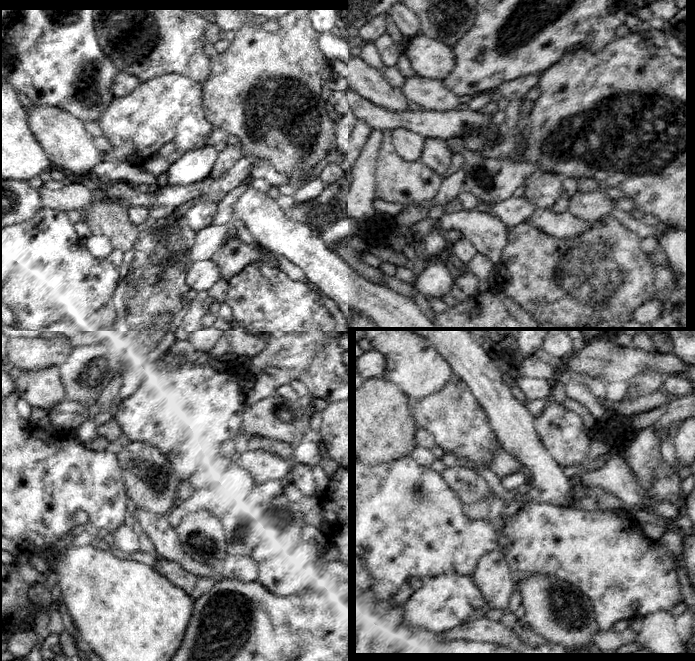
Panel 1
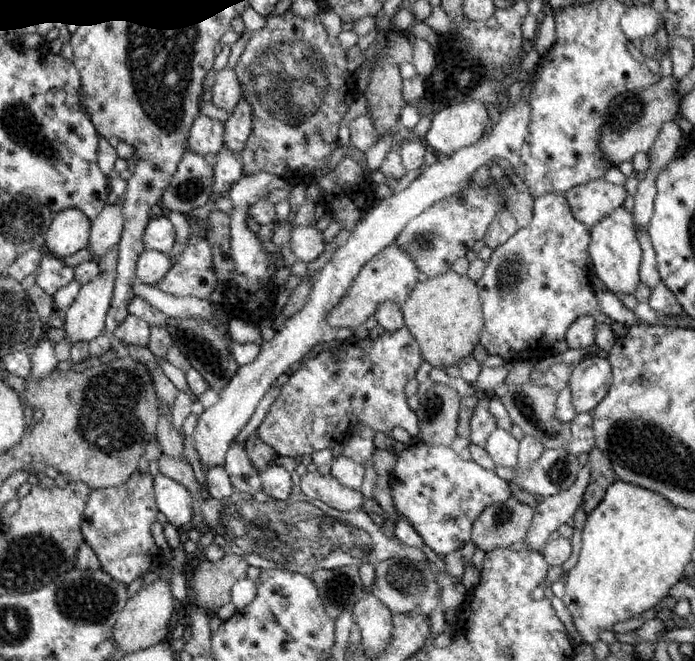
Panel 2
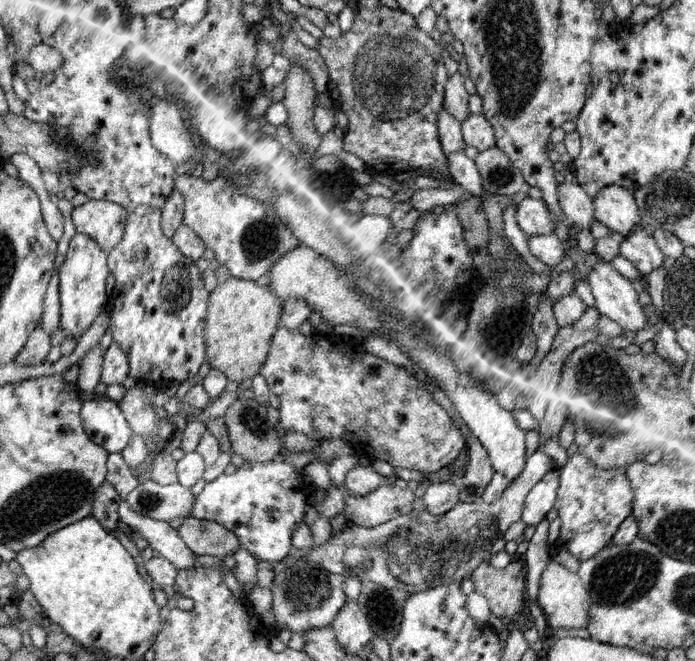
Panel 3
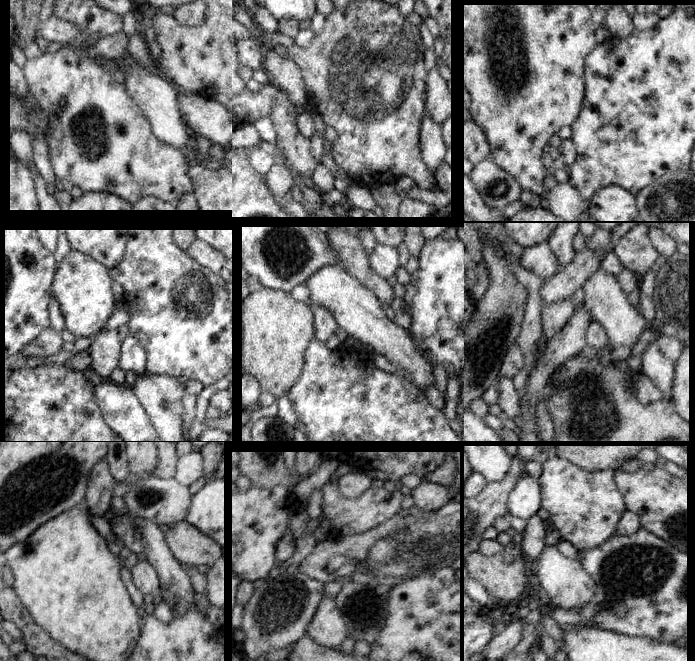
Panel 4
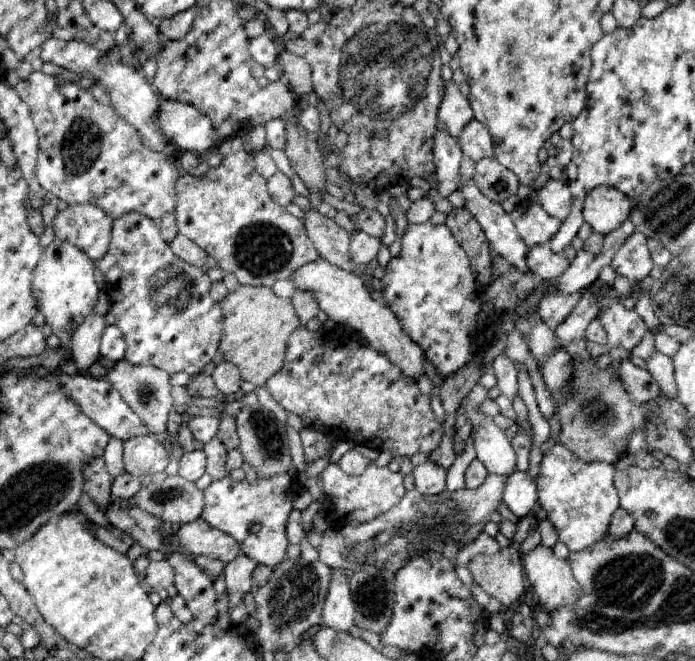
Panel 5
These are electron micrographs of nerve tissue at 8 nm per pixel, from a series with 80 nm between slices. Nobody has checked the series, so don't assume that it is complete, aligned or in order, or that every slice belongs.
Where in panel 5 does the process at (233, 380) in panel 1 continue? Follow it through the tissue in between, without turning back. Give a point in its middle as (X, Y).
(257, 514)

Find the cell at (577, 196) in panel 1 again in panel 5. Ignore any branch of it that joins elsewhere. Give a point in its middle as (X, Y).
(456, 112)

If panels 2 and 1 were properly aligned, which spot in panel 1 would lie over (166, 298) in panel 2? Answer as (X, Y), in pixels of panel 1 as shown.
(373, 155)

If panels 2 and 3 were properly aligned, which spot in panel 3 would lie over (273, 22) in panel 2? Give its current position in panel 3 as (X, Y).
(407, 23)

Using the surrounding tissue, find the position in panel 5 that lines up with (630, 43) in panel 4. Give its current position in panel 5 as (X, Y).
(637, 32)

